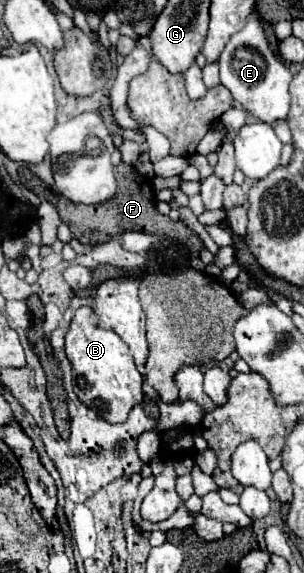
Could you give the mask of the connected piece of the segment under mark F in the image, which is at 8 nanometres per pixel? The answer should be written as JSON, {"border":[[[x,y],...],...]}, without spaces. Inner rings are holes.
{"border":[[[118,164],[114,168],[114,172],[118,174],[118,192],[112,200],[108,200],[106,204],[92,204],[92,206],[84,206],[84,204],[74,204],[66,198],[62,198],[58,192],[46,188],[38,176],[34,176],[28,168],[20,168],[20,182],[30,188],[36,194],[42,194],[46,200],[50,200],[56,210],[60,212],[60,218],[68,224],[72,236],[82,242],[84,246],[96,246],[102,242],[108,242],[110,238],[114,238],[118,232],[124,230],[142,230],[148,234],[164,234],[170,238],[176,238],[180,242],[184,242],[190,252],[194,254],[194,258],[204,250],[204,242],[200,240],[200,236],[190,230],[182,220],[170,220],[168,216],[162,216],[156,210],[156,196],[154,196],[154,188],[152,182],[146,180],[144,176],[140,176],[130,164]]]}

